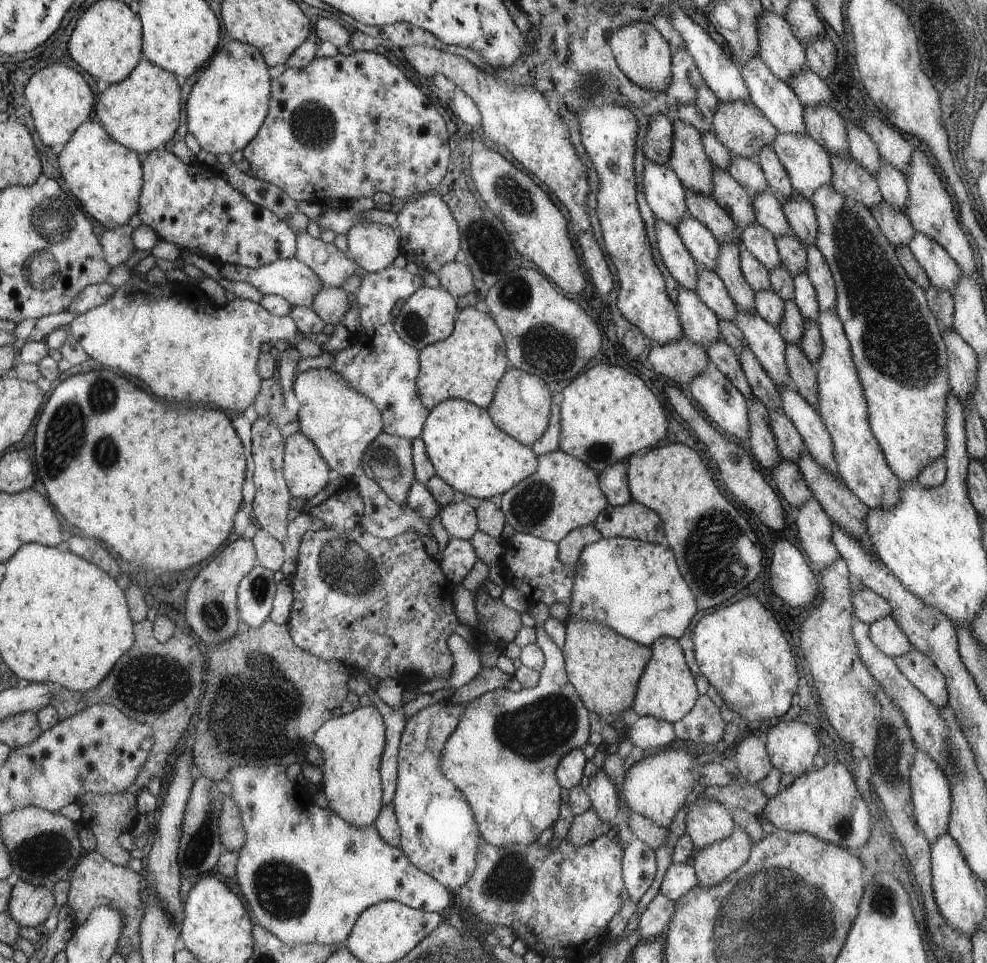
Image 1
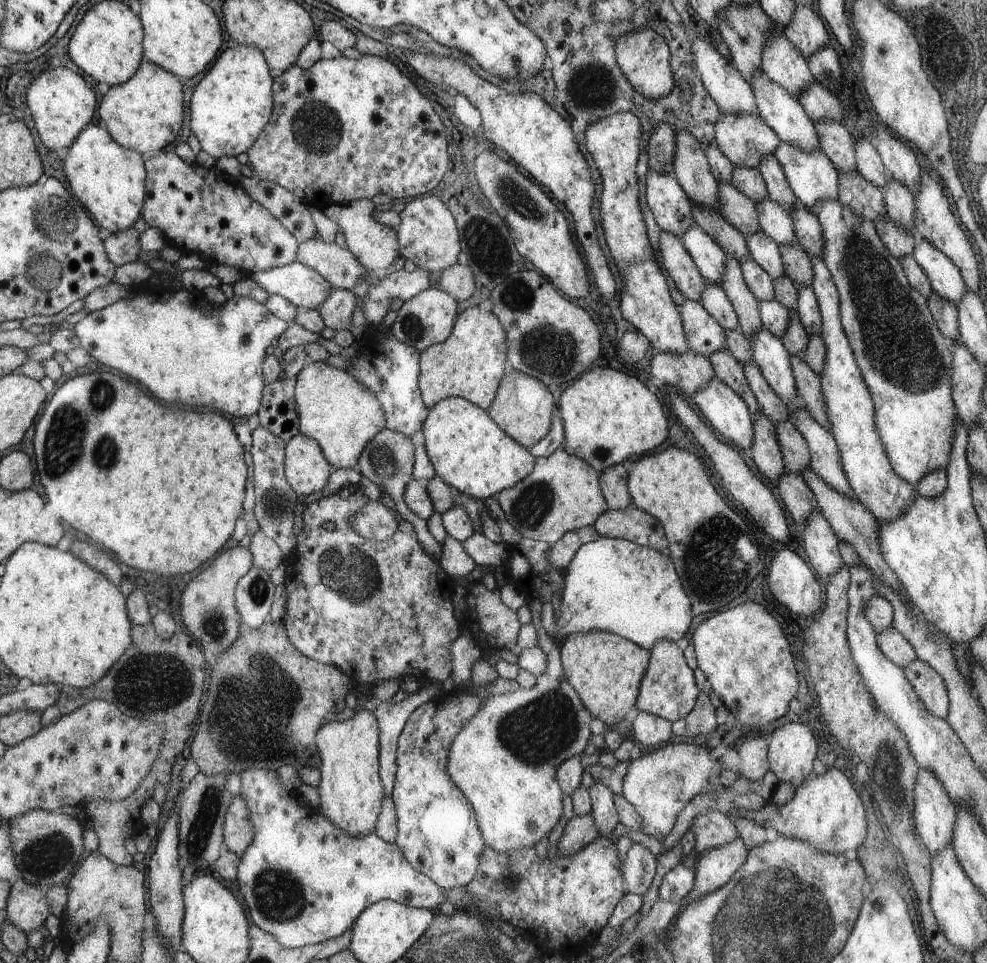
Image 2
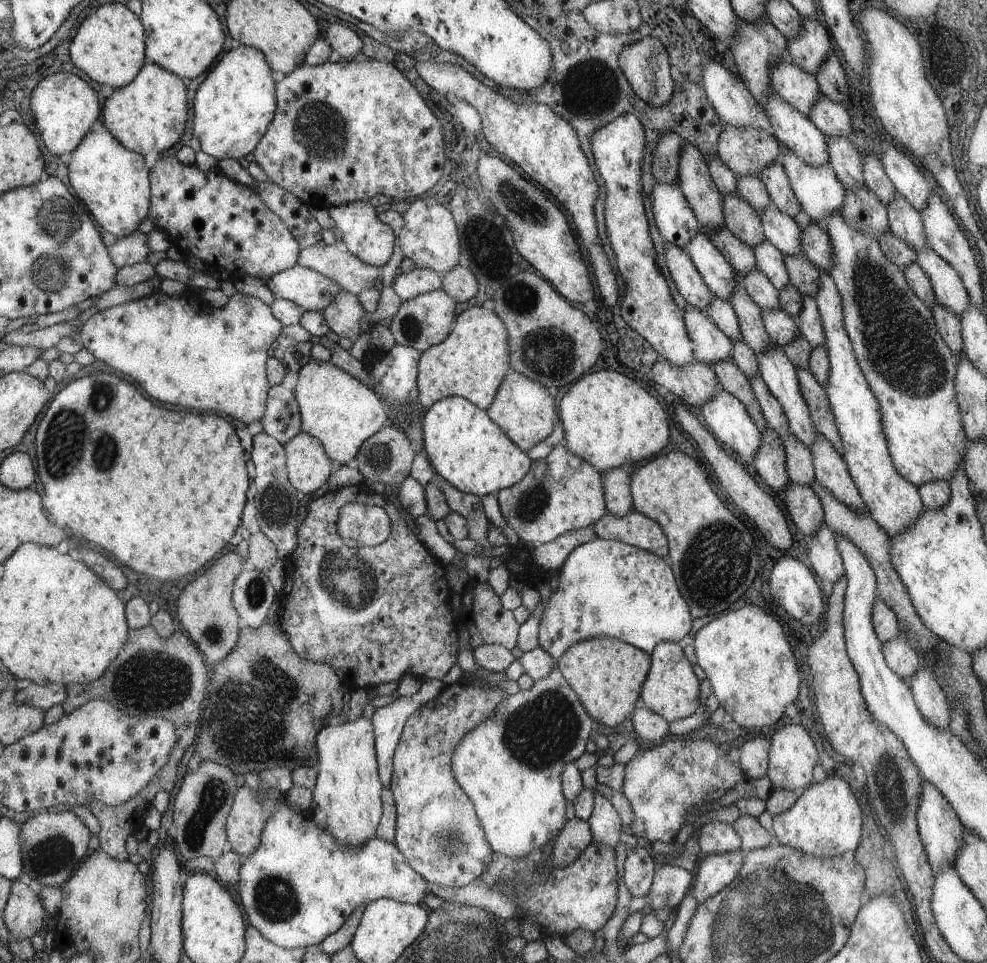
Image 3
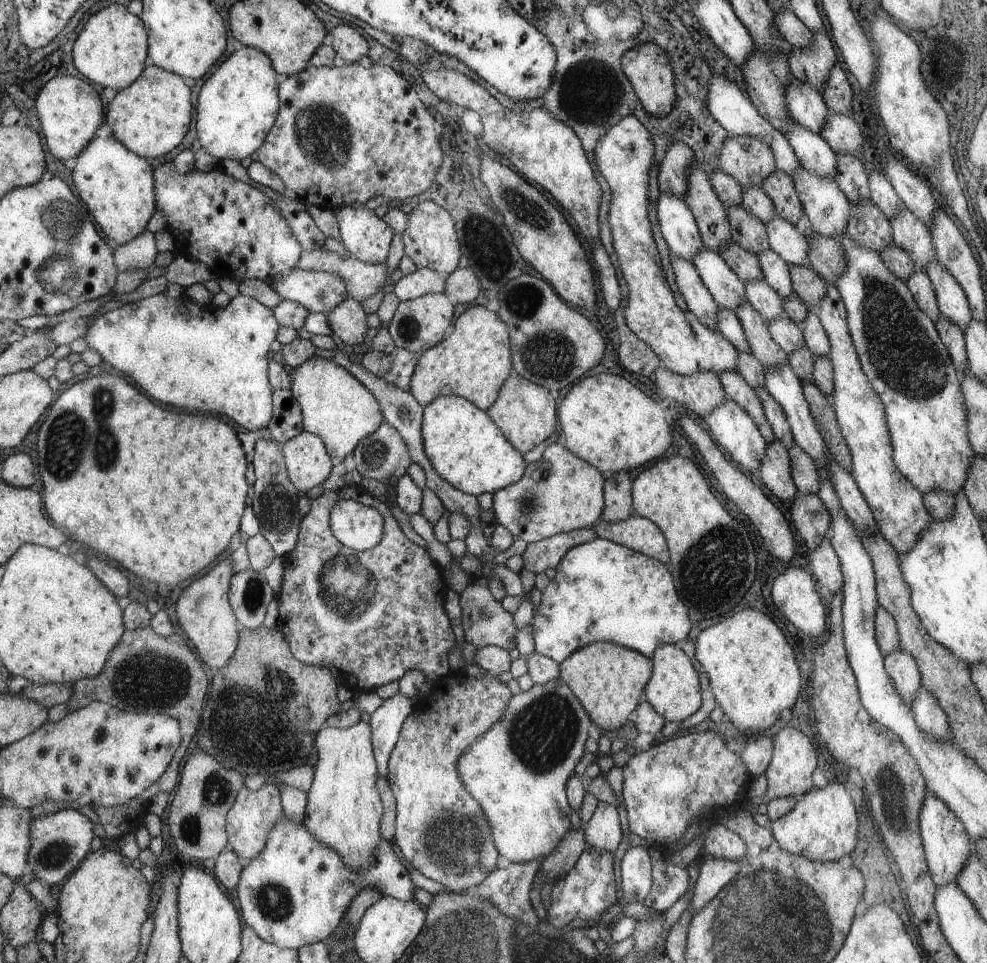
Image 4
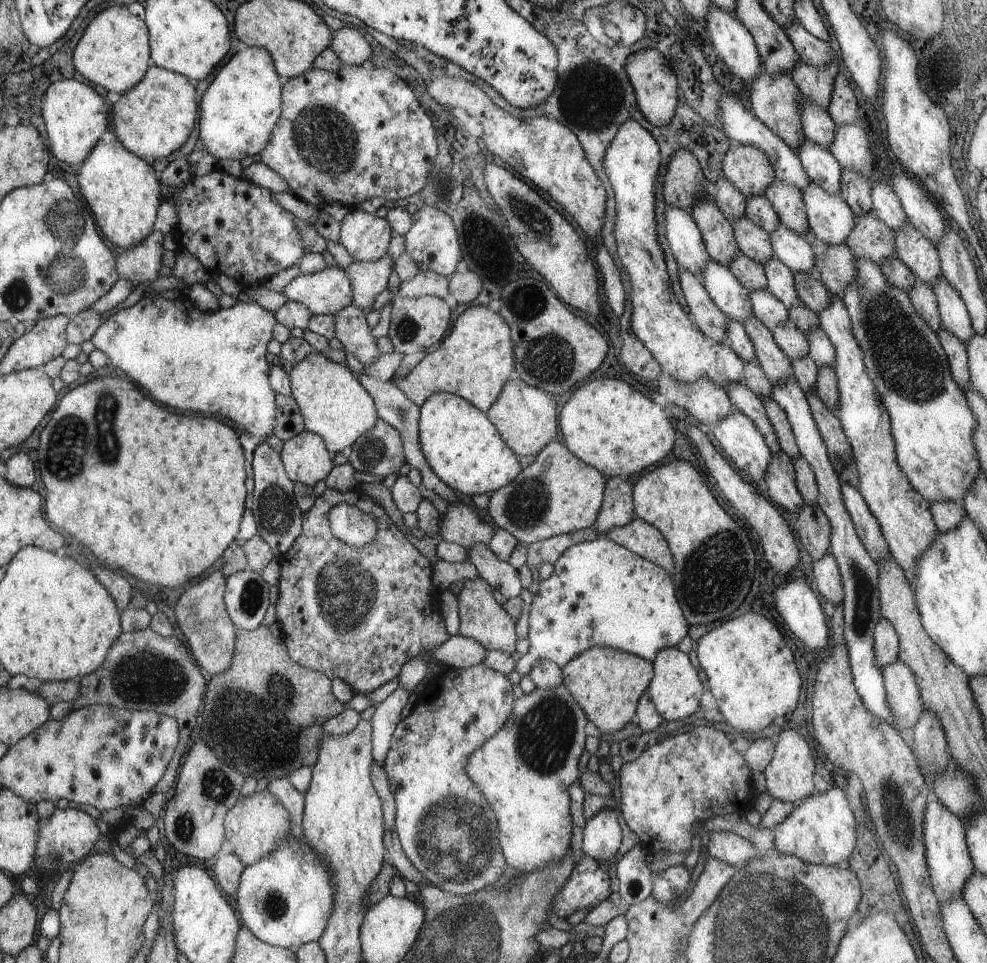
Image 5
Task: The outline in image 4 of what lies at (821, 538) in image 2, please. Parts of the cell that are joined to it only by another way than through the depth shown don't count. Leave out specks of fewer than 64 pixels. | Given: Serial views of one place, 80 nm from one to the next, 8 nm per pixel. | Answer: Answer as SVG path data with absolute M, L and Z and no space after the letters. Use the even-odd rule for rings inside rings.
M829 535L810 554L810 568L812 568L812 576L814 576L814 581L819 588L824 586L832 595L842 589L842 568L840 560L832 548Z

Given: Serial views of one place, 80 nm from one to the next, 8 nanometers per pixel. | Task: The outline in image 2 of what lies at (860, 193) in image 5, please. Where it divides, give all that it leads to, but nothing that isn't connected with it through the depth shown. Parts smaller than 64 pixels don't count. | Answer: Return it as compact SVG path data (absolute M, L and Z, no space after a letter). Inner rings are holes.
M824 121L814 123L820 141L821 151L832 161L841 174L857 170L855 140L844 123Z

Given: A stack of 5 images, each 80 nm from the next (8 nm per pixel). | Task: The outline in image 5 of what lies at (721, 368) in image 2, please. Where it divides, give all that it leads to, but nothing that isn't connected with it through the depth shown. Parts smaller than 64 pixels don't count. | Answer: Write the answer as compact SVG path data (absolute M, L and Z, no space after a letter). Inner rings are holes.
M744 382L728 385L726 392L735 408L754 422L773 454L778 453L781 448L761 398Z

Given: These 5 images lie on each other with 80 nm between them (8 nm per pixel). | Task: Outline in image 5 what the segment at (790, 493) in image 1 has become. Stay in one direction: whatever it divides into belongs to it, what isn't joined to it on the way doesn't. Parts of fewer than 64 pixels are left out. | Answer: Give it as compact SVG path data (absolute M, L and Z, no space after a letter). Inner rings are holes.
M803 504L798 511L797 522L800 544L808 550L814 562L824 558L829 553L831 526L828 517L821 511L819 505Z

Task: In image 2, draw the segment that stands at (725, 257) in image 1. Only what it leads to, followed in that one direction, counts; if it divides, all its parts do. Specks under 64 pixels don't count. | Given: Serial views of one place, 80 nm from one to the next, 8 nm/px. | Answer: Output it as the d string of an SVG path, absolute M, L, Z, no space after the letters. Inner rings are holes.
M733 257L727 258L721 287L737 314L739 331L750 340L753 334L763 326L759 313L759 302L744 281L740 262Z

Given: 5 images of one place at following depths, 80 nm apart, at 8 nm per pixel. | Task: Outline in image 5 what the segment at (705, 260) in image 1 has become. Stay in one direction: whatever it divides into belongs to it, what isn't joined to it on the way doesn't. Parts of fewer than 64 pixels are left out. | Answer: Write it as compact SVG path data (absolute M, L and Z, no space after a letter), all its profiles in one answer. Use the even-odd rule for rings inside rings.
M710 260L700 277L714 304L729 319L744 324L753 316L750 292L740 284L727 266Z

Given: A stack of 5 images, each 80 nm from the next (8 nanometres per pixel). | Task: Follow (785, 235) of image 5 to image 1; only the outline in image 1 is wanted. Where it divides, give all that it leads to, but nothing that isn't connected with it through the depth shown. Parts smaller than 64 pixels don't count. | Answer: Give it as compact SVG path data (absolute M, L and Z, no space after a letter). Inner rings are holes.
M764 191L753 196L753 208L757 223L768 229L774 236L788 235L791 227L783 211L782 200L772 191Z

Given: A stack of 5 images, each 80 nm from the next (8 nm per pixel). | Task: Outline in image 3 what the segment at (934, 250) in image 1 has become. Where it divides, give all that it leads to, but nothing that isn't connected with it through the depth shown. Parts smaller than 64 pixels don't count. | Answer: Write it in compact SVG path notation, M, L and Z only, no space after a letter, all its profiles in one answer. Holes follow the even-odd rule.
M924 248L916 254L915 261L924 270L935 295L935 300L940 306L948 308L960 317L970 306L969 295L960 280L960 274L940 258L932 248Z

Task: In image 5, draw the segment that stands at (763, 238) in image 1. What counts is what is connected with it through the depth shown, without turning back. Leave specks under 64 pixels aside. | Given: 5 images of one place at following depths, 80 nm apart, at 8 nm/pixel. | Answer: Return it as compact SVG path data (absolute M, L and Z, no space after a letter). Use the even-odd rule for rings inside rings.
M776 257L766 261L763 269L767 276L767 291L781 300L788 309L796 304L799 296L795 289L794 273Z

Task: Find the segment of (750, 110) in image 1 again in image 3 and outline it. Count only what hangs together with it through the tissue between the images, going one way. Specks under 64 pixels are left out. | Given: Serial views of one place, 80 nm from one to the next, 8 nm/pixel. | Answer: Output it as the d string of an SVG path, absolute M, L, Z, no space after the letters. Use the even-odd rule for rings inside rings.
M724 124L716 144L718 158L737 178L759 176L780 153L780 142L775 136L758 128L736 128Z

